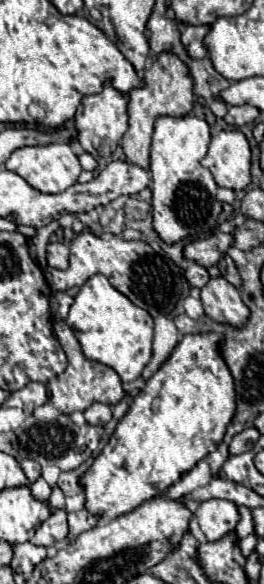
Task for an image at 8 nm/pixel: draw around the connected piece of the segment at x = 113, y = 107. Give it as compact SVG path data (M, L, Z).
M110 83L104 85L104 89L96 95L86 95L82 97L76 117L74 117L74 125L78 129L78 143L82 145L82 149L94 157L110 157L112 151L118 147L122 135L128 129L128 111L126 111L126 95L118 93Z

